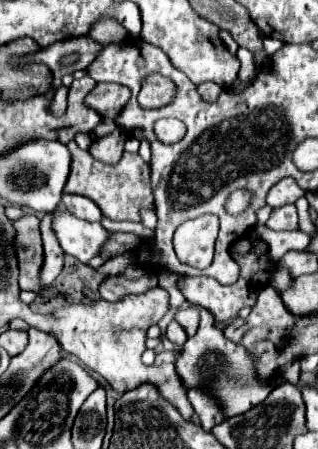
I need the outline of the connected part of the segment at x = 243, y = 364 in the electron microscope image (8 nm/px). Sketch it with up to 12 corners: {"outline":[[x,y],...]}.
{"outline":[[199,306],[177,373],[187,387],[209,381],[231,415],[259,405],[273,385],[255,385],[243,347],[223,337]]}

